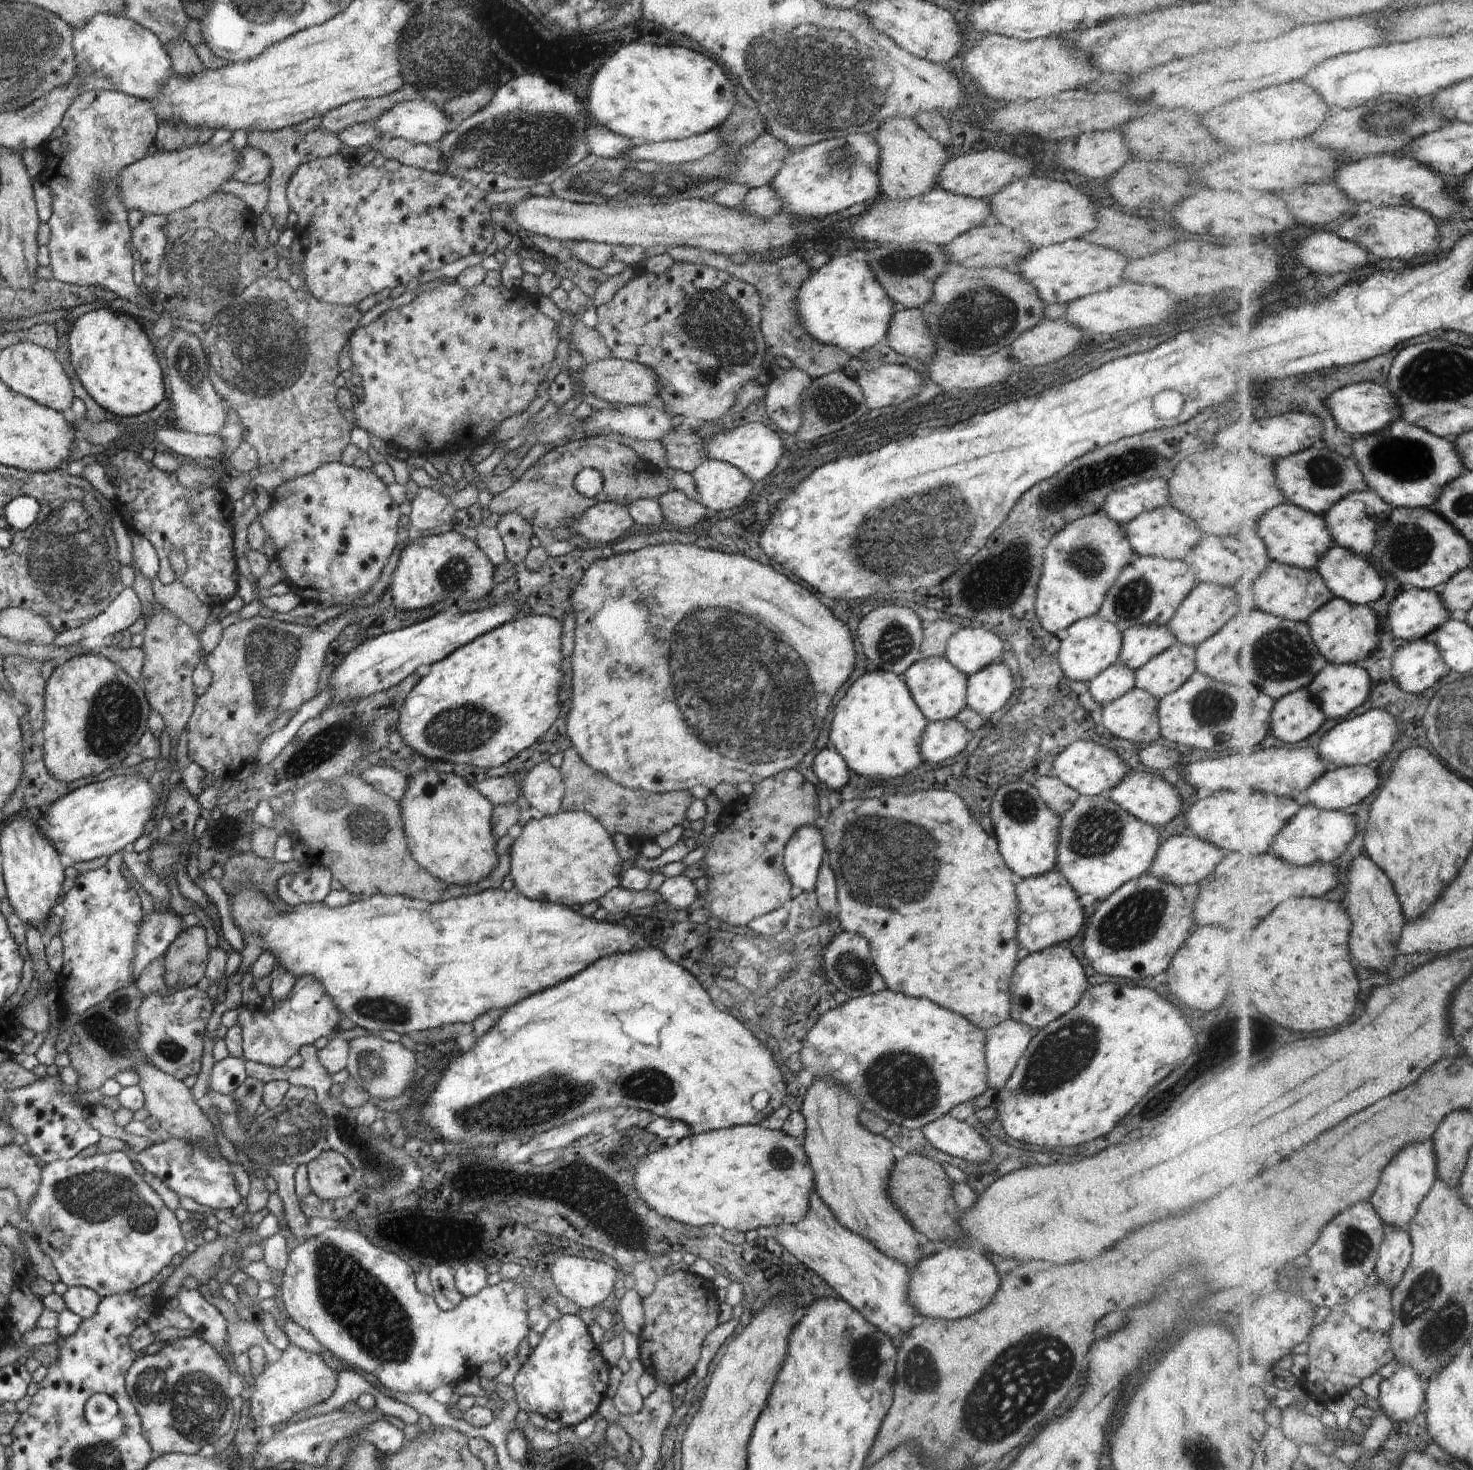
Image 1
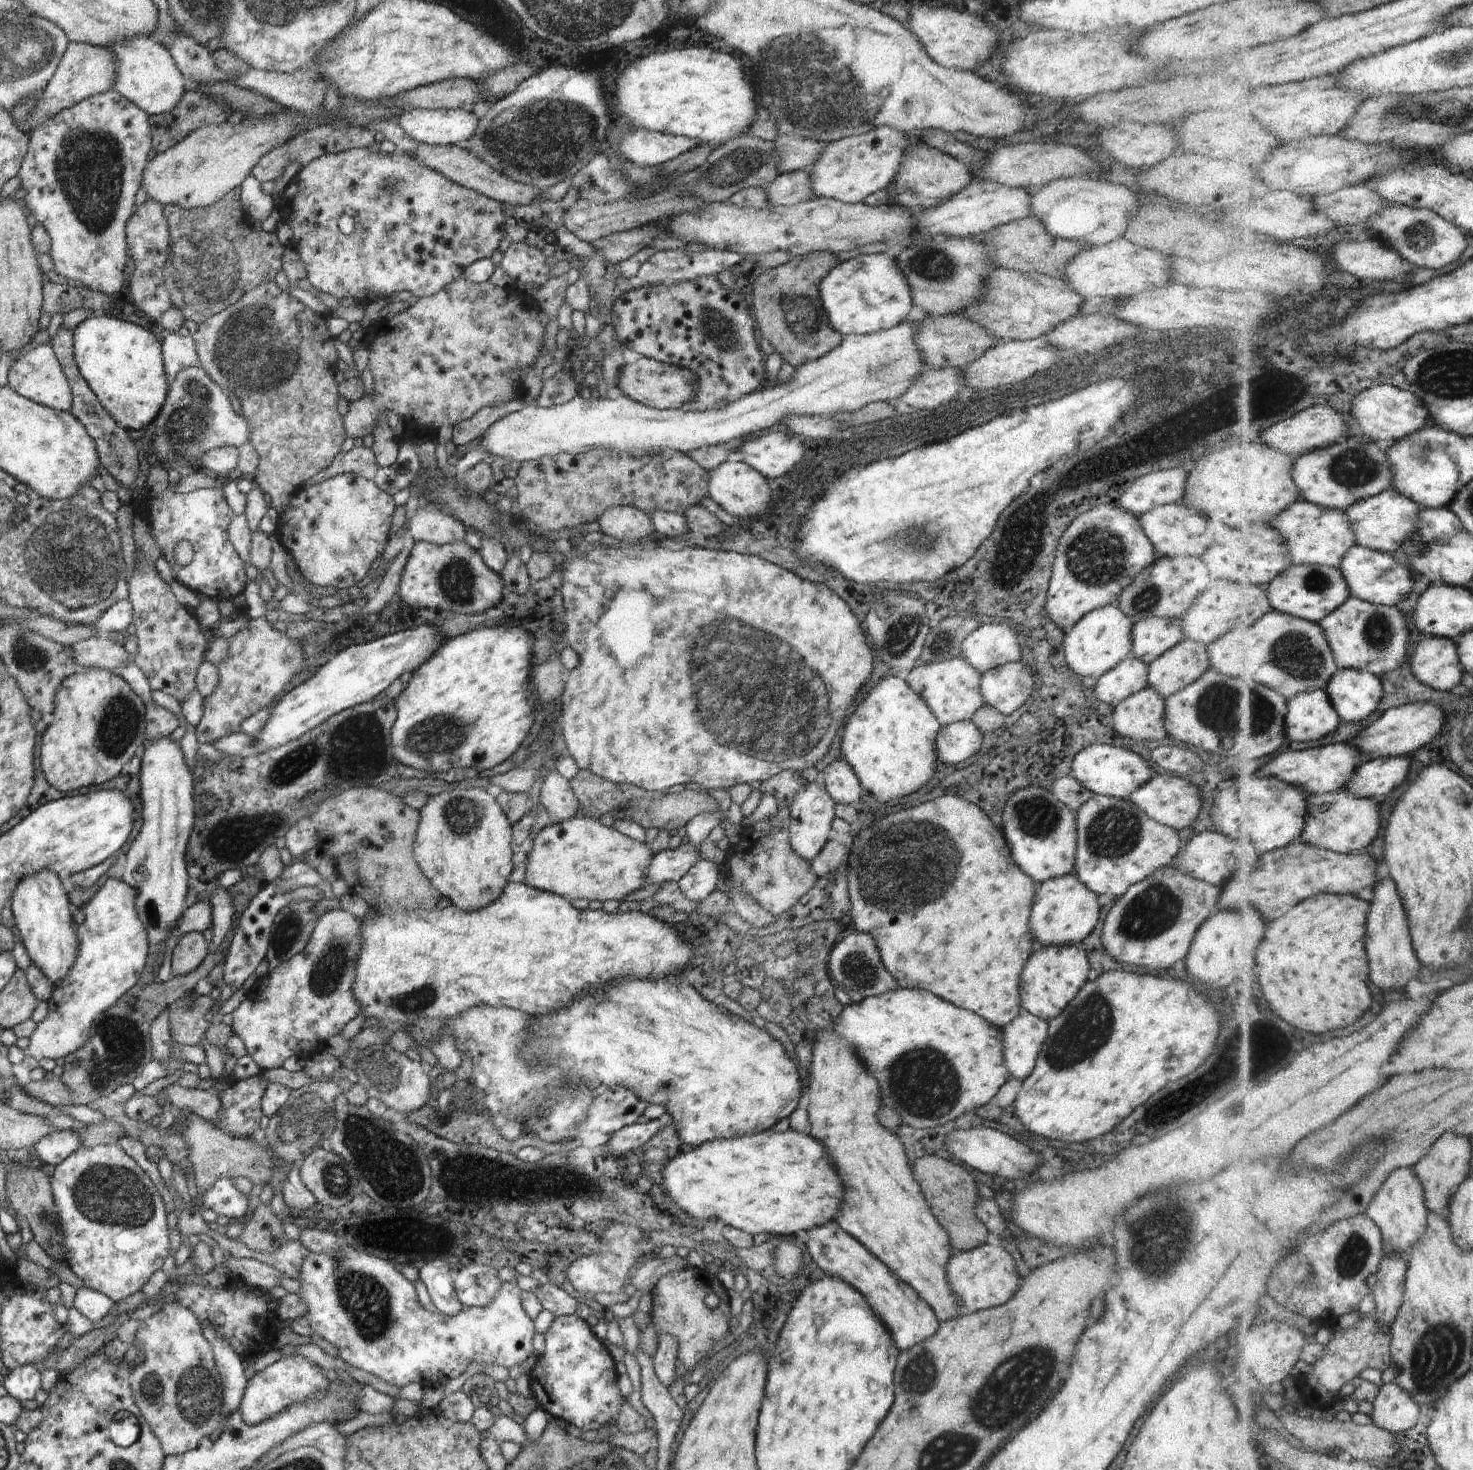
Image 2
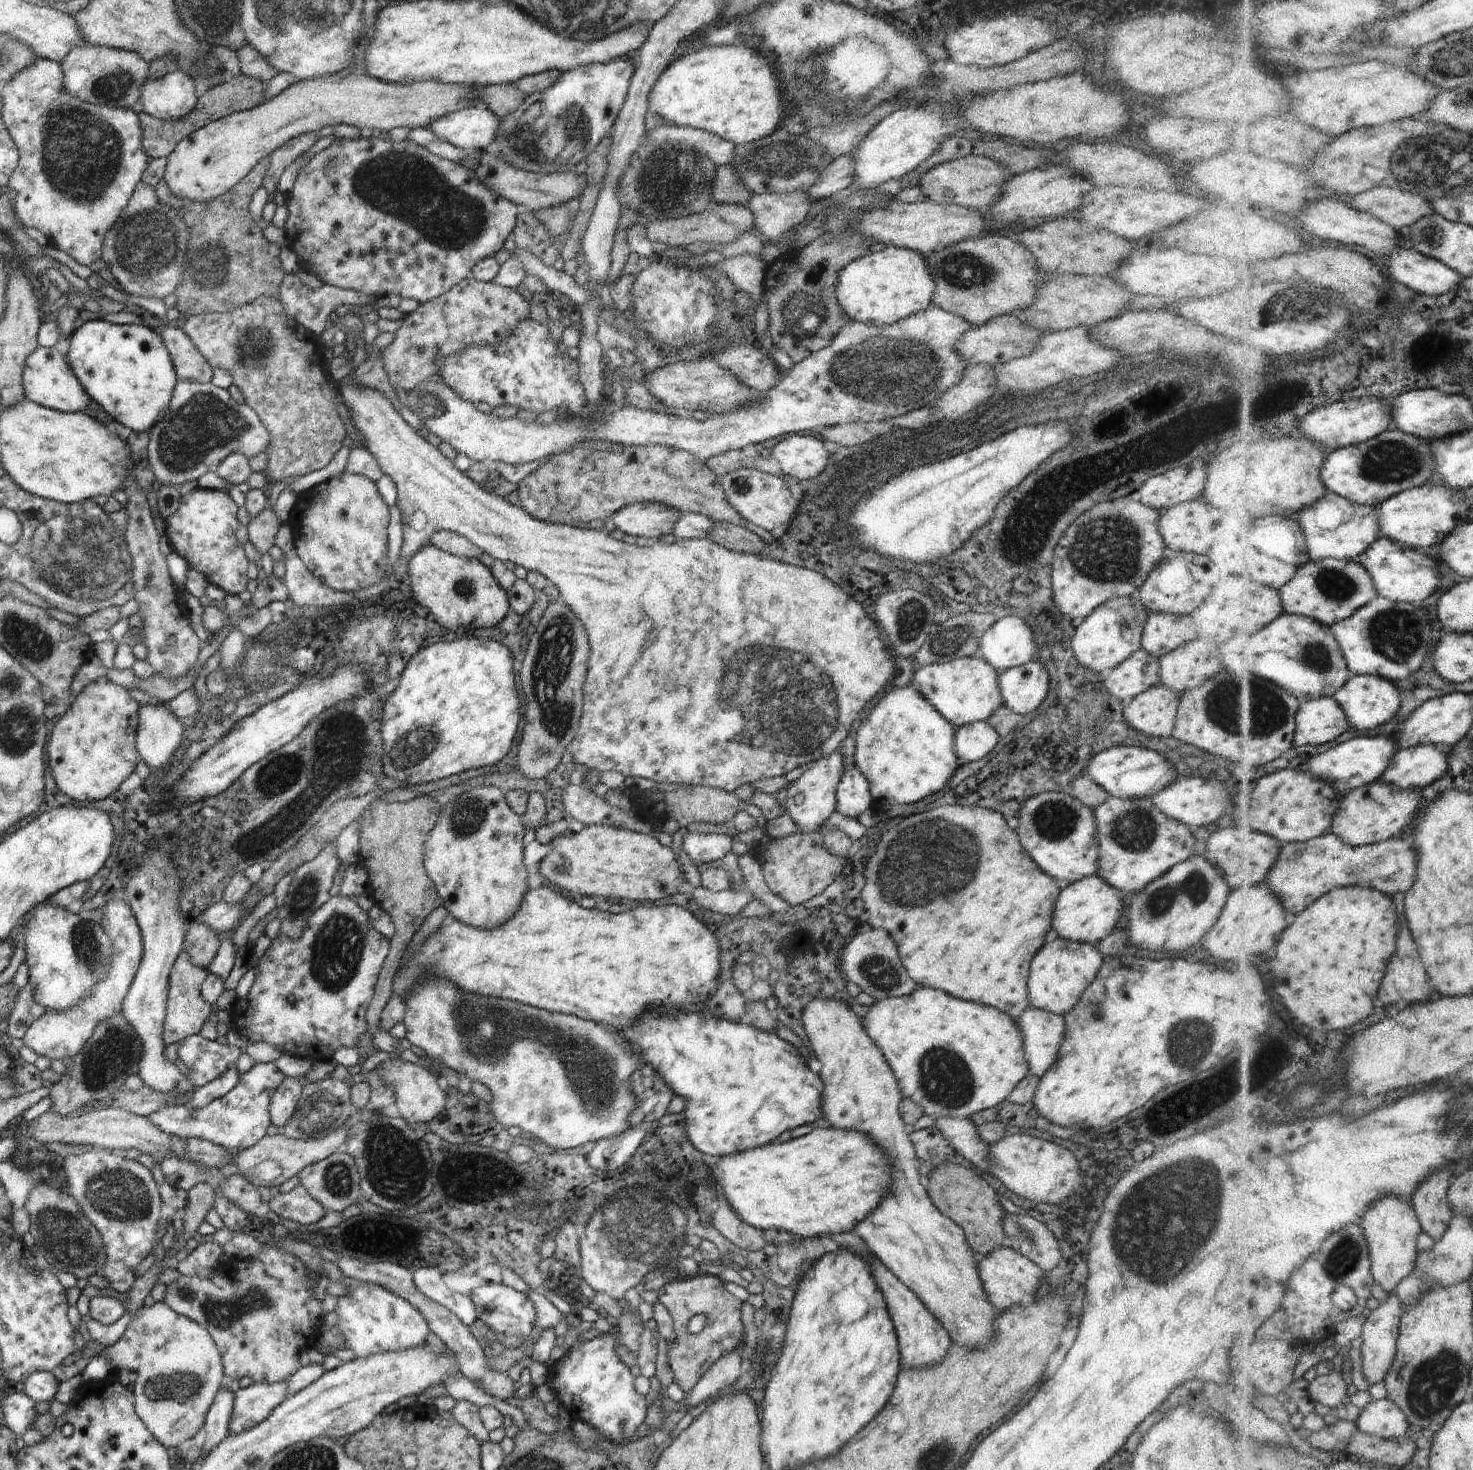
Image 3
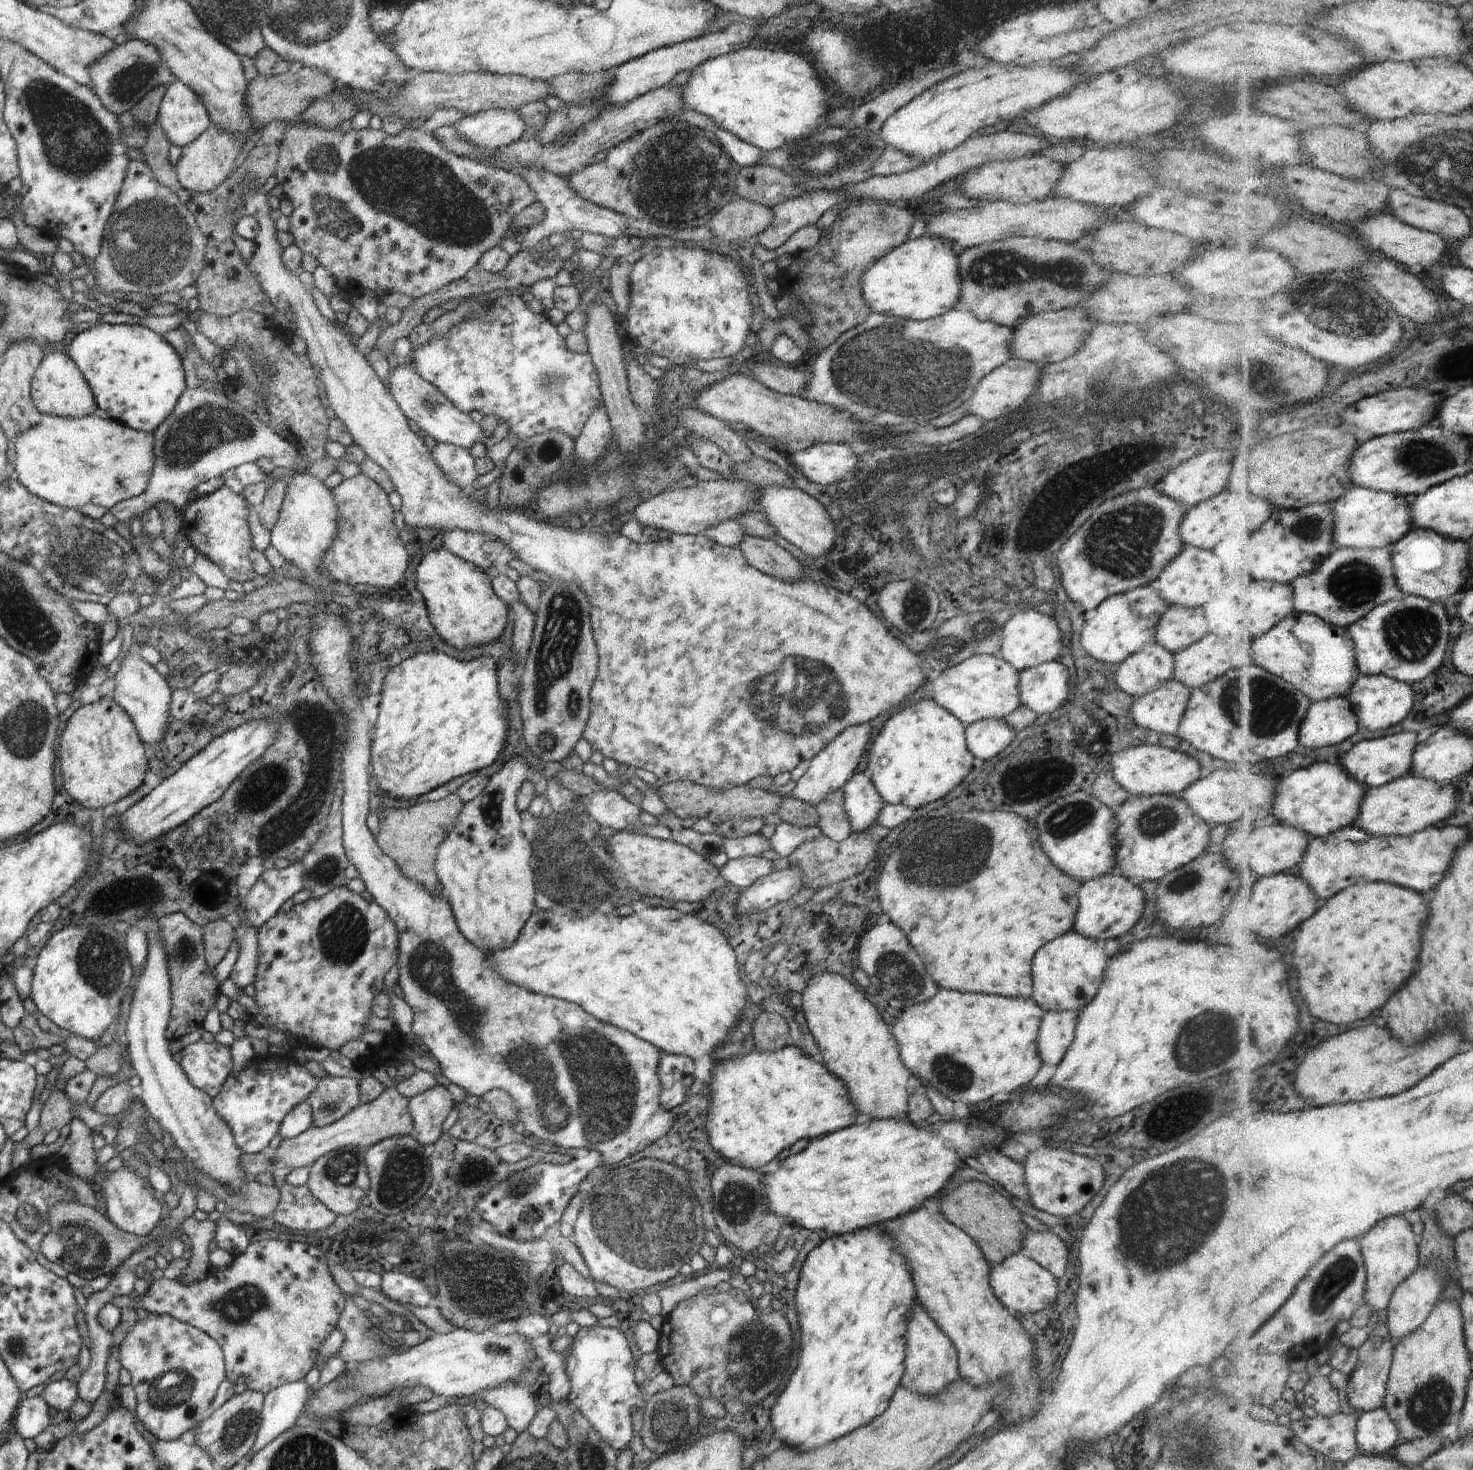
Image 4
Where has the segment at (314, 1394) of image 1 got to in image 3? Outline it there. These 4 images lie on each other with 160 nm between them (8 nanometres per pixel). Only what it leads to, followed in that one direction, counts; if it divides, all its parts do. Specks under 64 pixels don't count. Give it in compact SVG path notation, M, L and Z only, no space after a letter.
M290 1378L280 1382L254 1382L252 1386L234 1392L229 1434L250 1430L266 1420L288 1398L288 1380Z

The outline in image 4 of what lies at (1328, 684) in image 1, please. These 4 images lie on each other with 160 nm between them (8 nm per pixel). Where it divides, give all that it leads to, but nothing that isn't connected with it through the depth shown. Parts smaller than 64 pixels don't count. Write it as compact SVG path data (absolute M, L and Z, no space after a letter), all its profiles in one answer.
M1362 674L1349 697L1353 700L1360 725L1370 730L1392 728L1396 724L1404 723L1410 712L1414 710L1414 702L1417 702L1413 685L1388 675Z

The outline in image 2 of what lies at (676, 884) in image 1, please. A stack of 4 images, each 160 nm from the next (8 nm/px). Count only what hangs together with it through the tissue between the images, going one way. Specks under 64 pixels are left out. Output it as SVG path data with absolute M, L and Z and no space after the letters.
M700 860L686 872L685 876L682 876L681 880L677 881L678 888L688 900L699 904L716 891L720 873L722 867L718 864Z

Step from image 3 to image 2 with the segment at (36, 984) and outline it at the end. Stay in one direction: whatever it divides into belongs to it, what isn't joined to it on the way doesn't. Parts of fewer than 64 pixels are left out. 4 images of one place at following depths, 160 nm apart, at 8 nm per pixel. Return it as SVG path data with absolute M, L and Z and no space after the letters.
M40 871L25 875L11 896L11 908L15 920L15 934L26 948L31 964L56 987L69 975L78 956L76 924L70 915L70 903L58 875Z

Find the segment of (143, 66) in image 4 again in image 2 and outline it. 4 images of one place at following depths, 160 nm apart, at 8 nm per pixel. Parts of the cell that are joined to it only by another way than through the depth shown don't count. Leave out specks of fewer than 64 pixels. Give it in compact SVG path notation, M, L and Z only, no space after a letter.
M70 41L54 75L43 89L38 106L28 114L26 124L20 126L20 130L28 134L30 128L46 124L48 118L87 100L92 94L113 90L116 78L118 78L118 70L116 70L116 60L112 52L108 52L104 47Z

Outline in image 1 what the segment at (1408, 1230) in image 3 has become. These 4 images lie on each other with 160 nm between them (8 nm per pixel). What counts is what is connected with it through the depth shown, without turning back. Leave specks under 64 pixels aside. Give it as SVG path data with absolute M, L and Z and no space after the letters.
M1433 1141L1414 1144L1394 1156L1382 1174L1378 1191L1371 1201L1385 1221L1385 1226L1394 1226L1400 1230L1411 1229L1412 1220L1416 1218L1421 1205L1436 1185L1439 1178L1438 1168L1438 1156Z

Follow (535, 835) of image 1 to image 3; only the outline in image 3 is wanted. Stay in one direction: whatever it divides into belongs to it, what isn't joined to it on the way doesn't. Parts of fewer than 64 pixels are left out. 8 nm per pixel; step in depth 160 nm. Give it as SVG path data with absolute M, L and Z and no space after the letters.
M584 826L580 832L568 832L556 836L550 842L550 850L540 862L538 870L543 879L556 884L558 888L576 897L592 897L599 900L612 898L614 901L627 899L640 904L642 901L659 902L680 892L680 886L687 881L683 868L671 848L662 846L656 837L615 828L614 826Z

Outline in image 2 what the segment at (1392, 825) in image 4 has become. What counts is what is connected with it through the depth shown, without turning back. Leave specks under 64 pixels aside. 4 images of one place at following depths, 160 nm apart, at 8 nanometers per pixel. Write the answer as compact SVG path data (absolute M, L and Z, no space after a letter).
M1346 790L1311 795L1307 827L1302 840L1337 853L1359 854L1378 838L1382 822L1382 804L1372 797L1361 797Z

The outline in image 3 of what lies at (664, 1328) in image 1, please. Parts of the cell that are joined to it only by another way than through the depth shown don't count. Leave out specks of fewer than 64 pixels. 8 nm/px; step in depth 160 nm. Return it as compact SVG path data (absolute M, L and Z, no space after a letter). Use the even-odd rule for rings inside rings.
M696 1274L689 1278L674 1280L662 1286L657 1299L670 1313L674 1326L674 1340L668 1344L668 1366L674 1381L688 1396L697 1382L721 1357L738 1348L744 1348L745 1327L741 1320L743 1302L726 1290L724 1283L716 1276ZM703 1314L706 1325L699 1334L688 1332L688 1323L693 1316Z

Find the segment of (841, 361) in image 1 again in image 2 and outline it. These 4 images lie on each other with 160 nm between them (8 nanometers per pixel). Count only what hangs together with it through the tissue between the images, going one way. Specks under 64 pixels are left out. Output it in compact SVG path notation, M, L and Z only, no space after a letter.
M832 252L796 255L786 264L760 272L752 284L751 311L757 332L773 344L783 362L794 367L805 365L808 360L822 358L832 348L842 344L844 337L830 326L818 294L818 284L822 278L839 264L838 256Z

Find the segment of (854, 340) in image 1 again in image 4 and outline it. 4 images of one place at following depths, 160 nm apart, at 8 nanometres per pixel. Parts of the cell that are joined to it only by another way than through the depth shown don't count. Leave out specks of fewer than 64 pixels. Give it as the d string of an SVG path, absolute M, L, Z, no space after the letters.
M923 236L915 240L906 240L900 246L892 248L886 256L876 260L873 266L866 268L860 280L862 298L874 314L896 316L908 320L926 321L950 312L960 300L962 278L958 274L958 254L952 250L950 240L942 240L936 236Z

